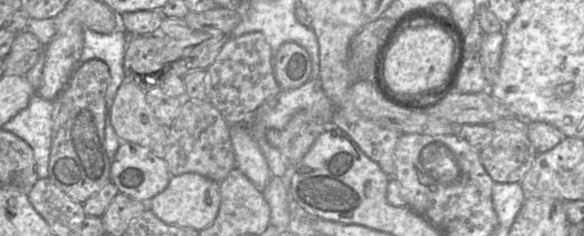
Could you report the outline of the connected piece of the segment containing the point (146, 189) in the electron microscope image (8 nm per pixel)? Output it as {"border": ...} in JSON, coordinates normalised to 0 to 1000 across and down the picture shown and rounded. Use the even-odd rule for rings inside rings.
{"border":[[[207,602],[190,686],[188,763],[211,818],[231,847],[255,860],[265,831],[277,818],[289,784],[295,742],[286,686],[252,623]]]}

